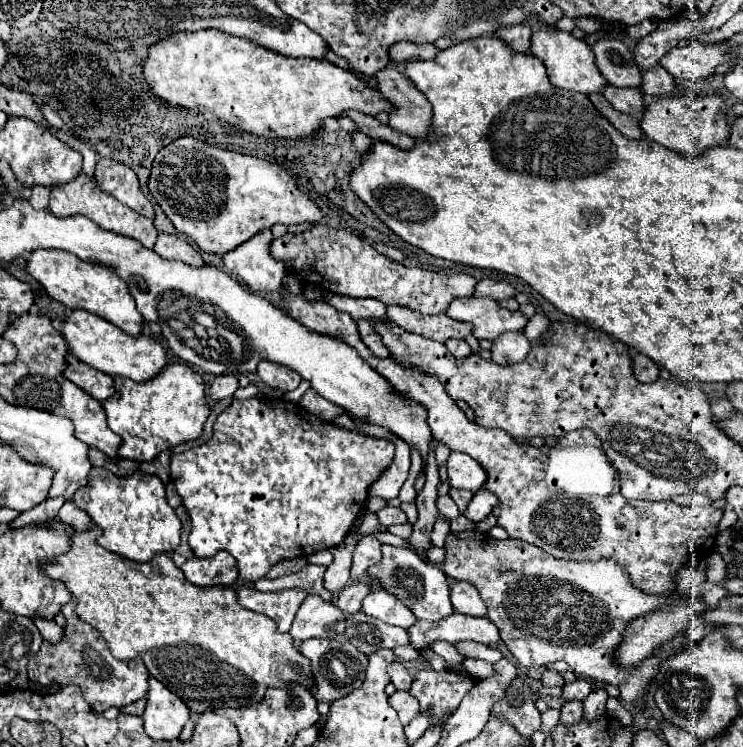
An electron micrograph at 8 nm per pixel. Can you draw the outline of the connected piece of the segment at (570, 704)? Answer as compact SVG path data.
M567 701L561 707L561 723L573 725L583 717L583 701Z

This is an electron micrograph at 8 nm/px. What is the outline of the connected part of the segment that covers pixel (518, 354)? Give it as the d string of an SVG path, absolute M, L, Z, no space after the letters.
M507 333L505 337L499 337L499 341L493 341L491 355L497 365L515 365L525 361L529 351L531 343L523 333Z

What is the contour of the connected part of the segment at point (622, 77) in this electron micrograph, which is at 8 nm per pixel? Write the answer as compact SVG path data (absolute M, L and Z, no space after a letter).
M601 39L593 45L593 53L595 53L595 63L599 67L599 71L605 75L605 79L615 85L615 87L639 87L641 85L641 71L637 67L637 63L633 61L633 53L617 39Z

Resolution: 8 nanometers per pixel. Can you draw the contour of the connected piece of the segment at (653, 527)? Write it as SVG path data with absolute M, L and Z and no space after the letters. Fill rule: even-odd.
M281 289L281 295L283 295L287 311L293 319L301 321L301 325L305 325L307 329L311 329L315 333L341 339L349 347L357 349L361 359L365 357L365 361L383 379L387 379L389 387L397 395L423 405L427 409L427 425L439 443L445 443L451 451L461 451L461 453L473 455L473 459L477 459L485 467L485 471L489 475L485 489L489 489L491 493L495 493L499 497L499 505L493 511L493 515L497 517L497 525L503 527L509 533L509 537L537 545L539 549L553 555L555 559L571 559L571 561L611 559L611 561L619 563L621 567L625 567L625 571L633 579L633 585L637 585L639 589L645 589L645 593L669 593L669 589L677 589L673 583L673 577L683 569L687 557L691 557L695 547L703 545L705 551L711 551L711 545L715 543L715 537L717 537L717 525L723 517L723 509L719 509L719 507L683 507L673 501L661 501L661 503L631 501L629 503L629 499L625 499L619 493L617 469L607 459L605 451L601 449L601 441L595 437L595 433L591 429L577 429L577 431L567 433L567 437L565 437L567 439L567 455L565 457L563 455L555 457L549 445L537 449L529 443L517 443L509 433L505 433L501 429L485 429L485 427L469 421L465 417L465 413L455 405L455 401L445 393L445 389L441 389L441 383L433 381L433 377L417 377L417 373L405 373L405 369L401 369L401 365L397 365L391 357L387 357L387 359L373 357L373 353L369 353L369 349L365 349L365 345L359 337L357 323L347 313L333 309L325 301L309 303L309 301L305 301L303 295L295 297L295 295L289 295L285 289Z

